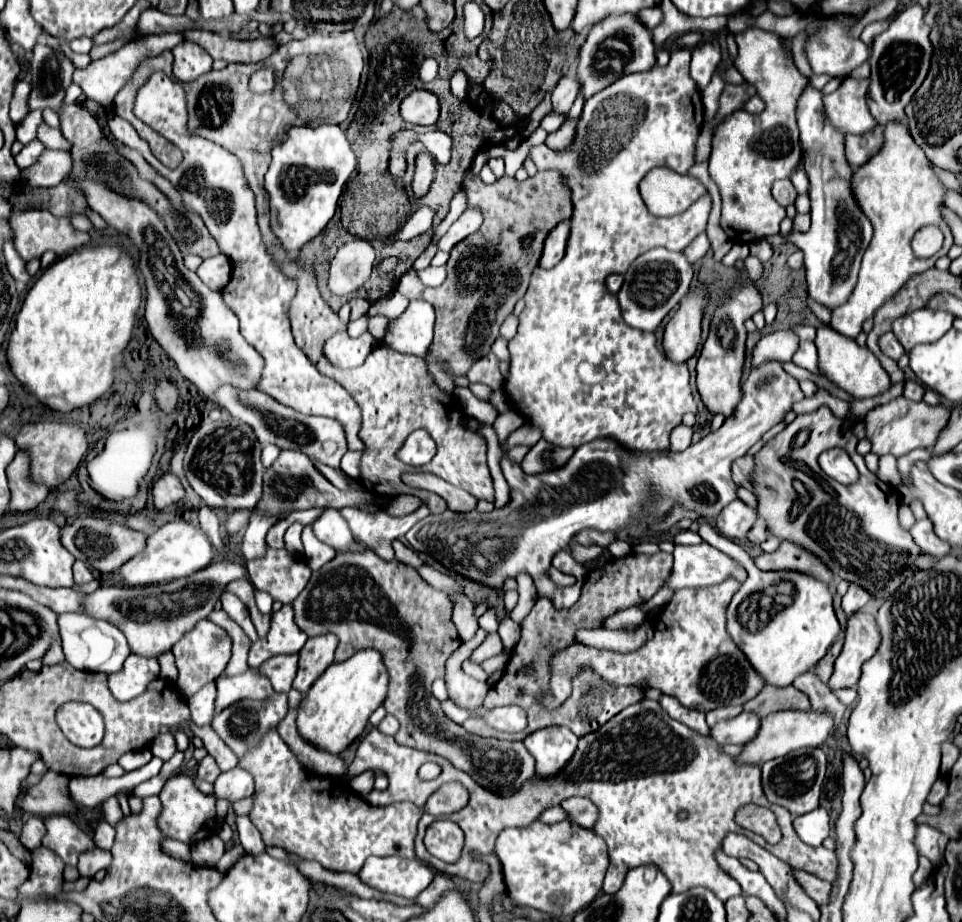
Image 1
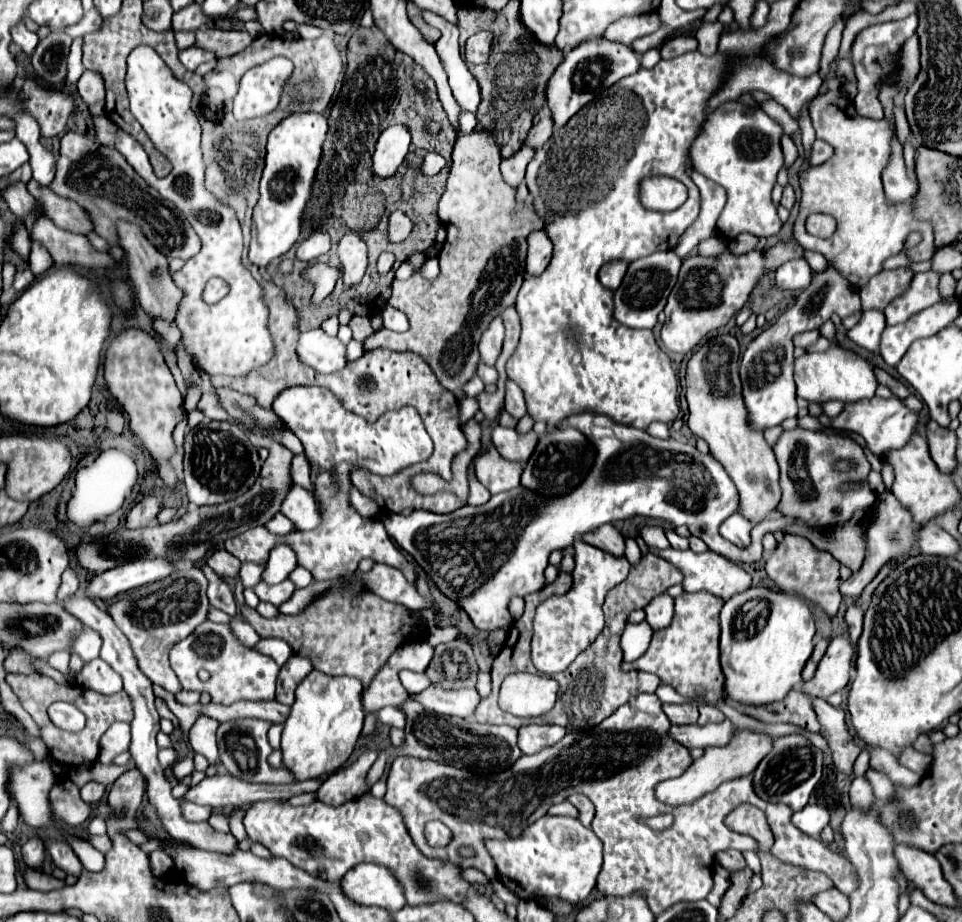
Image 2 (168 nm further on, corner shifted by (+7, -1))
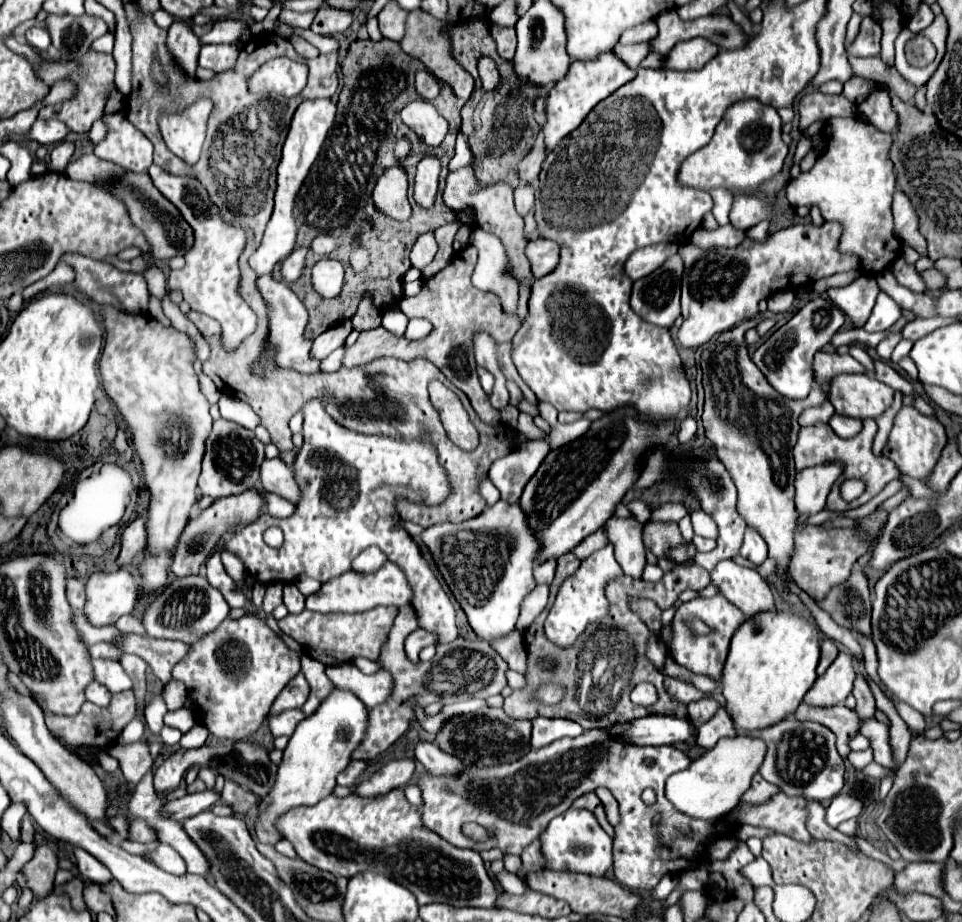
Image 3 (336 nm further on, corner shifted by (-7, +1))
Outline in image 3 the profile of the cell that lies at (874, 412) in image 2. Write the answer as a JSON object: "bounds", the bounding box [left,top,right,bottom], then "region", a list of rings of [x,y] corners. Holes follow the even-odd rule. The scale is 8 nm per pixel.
{"bounds":[829,374,893,420],"region":[[[845,374],[831,384],[829,400],[841,416],[857,420],[879,418],[893,404],[893,390],[875,376]]]}

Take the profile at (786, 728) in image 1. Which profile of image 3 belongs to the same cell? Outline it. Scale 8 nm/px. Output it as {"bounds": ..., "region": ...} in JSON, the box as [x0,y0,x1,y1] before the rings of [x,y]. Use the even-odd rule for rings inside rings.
{"bounds":[665,734,767,818],"region":[[[747,734],[721,738],[701,758],[693,760],[687,770],[681,770],[667,778],[665,796],[679,812],[691,818],[719,818],[719,814],[727,814],[727,810],[731,810],[741,800],[745,790],[751,786],[751,778],[763,764],[765,754],[767,746],[765,742],[759,742],[759,738]]]}

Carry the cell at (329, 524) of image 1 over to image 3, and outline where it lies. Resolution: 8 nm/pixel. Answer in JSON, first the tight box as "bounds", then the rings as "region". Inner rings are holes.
{"bounds":[261,458,303,504],"region":[[[279,458],[273,460],[265,460],[261,466],[261,486],[267,492],[273,492],[285,500],[289,500],[291,504],[299,504],[303,498],[303,492],[295,480],[295,474],[289,466],[285,466],[285,462],[281,462]]]}

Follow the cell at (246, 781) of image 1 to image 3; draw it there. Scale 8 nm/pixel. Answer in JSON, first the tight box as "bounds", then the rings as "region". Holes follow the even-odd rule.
{"bounds":[167,788,221,822],"region":[[[213,788],[213,790],[203,790],[203,792],[197,792],[197,794],[187,794],[179,800],[171,800],[167,802],[167,814],[175,814],[177,822],[183,820],[183,818],[189,818],[189,816],[195,816],[203,810],[209,810],[215,802],[221,800],[221,794]]]}

